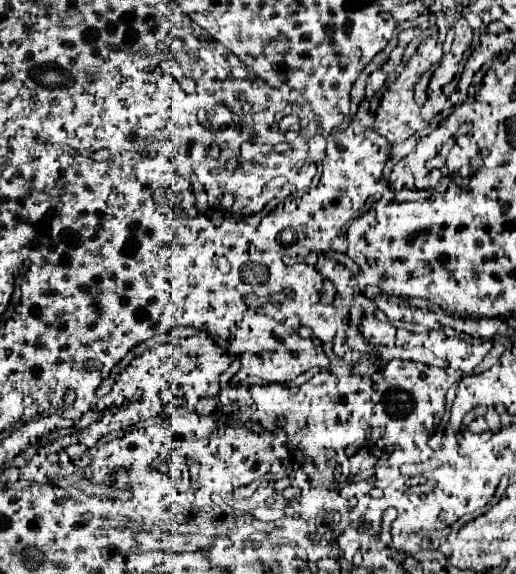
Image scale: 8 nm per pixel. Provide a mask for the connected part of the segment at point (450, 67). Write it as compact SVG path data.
M443 57L438 67L433 72L433 76L428 85L428 91L432 93L430 88L441 87L442 89L448 84L459 71L459 61L457 57Z

